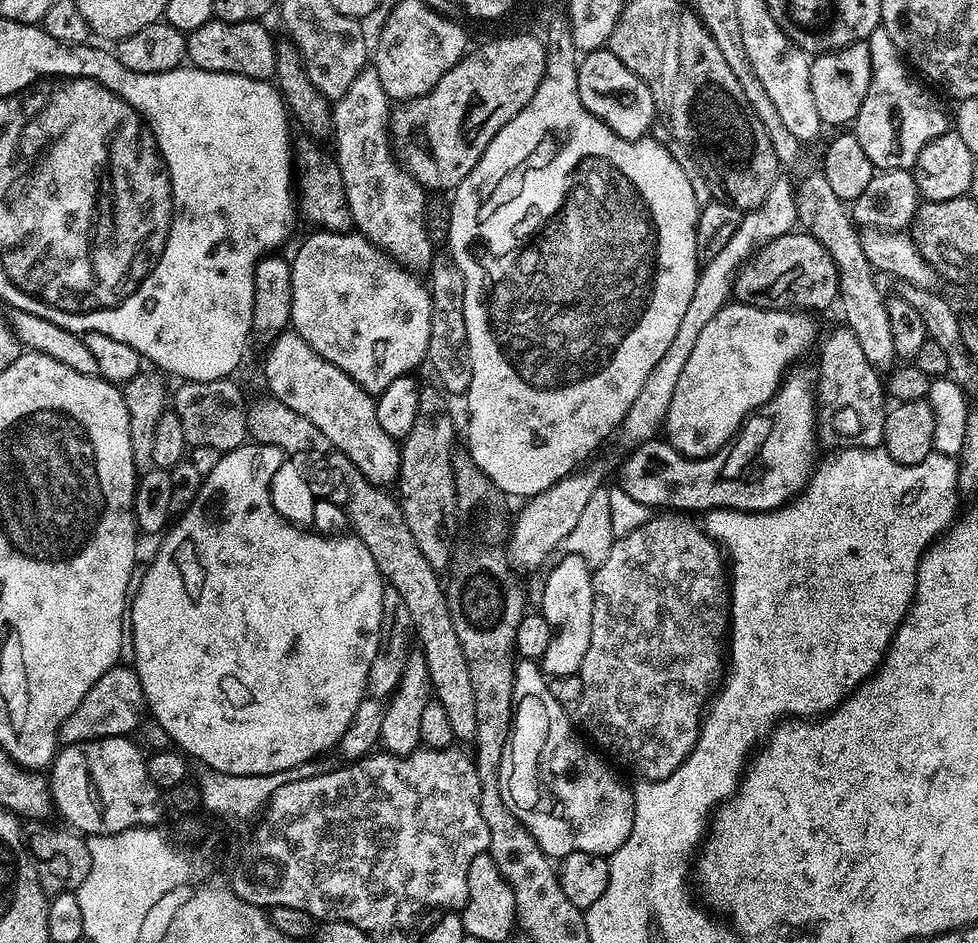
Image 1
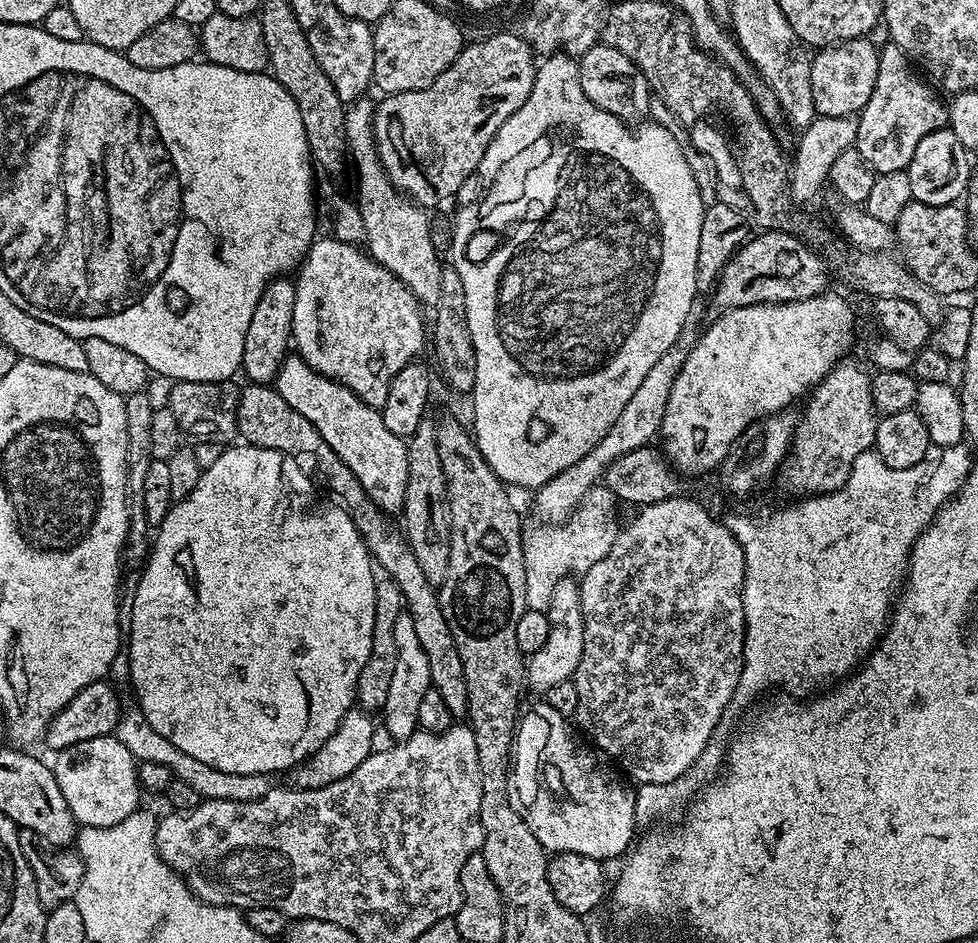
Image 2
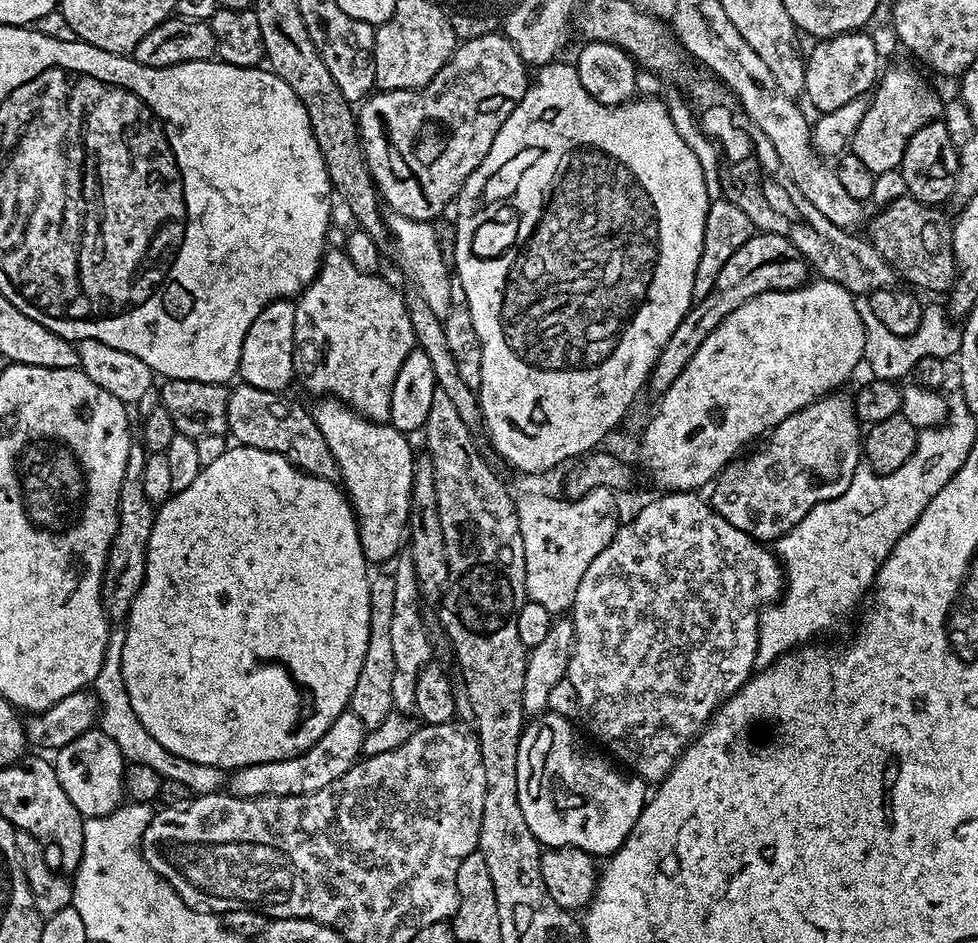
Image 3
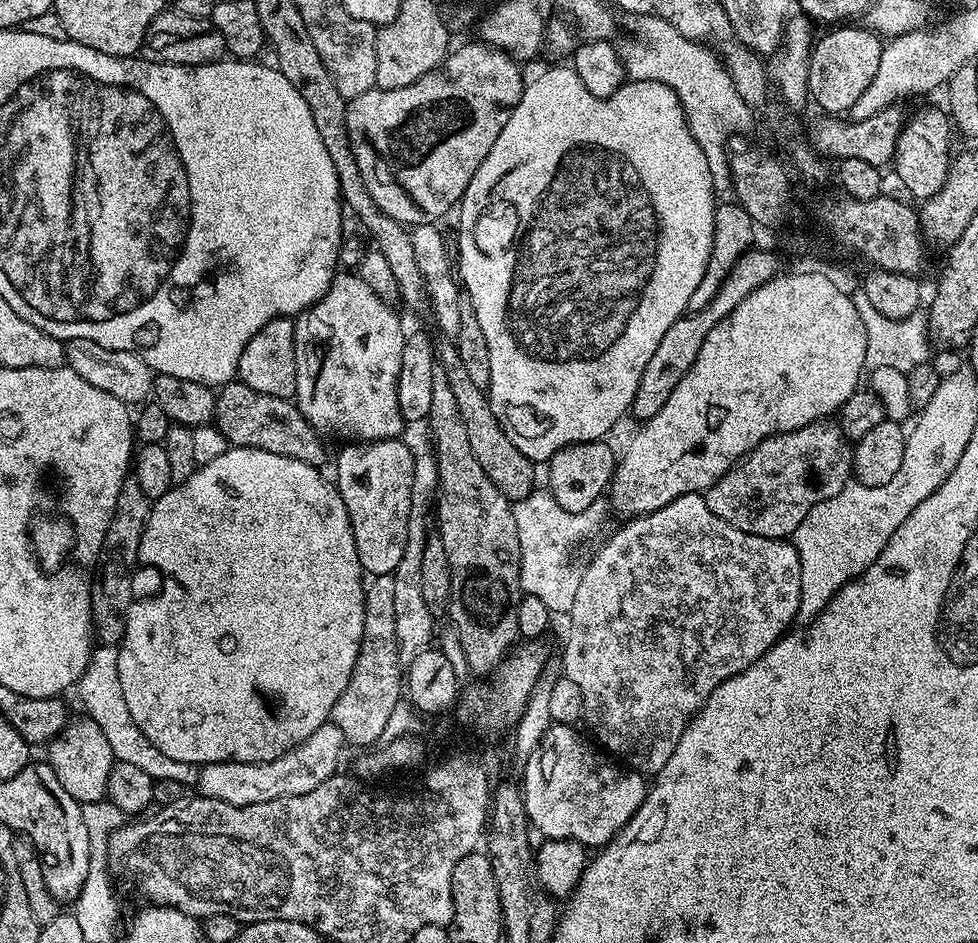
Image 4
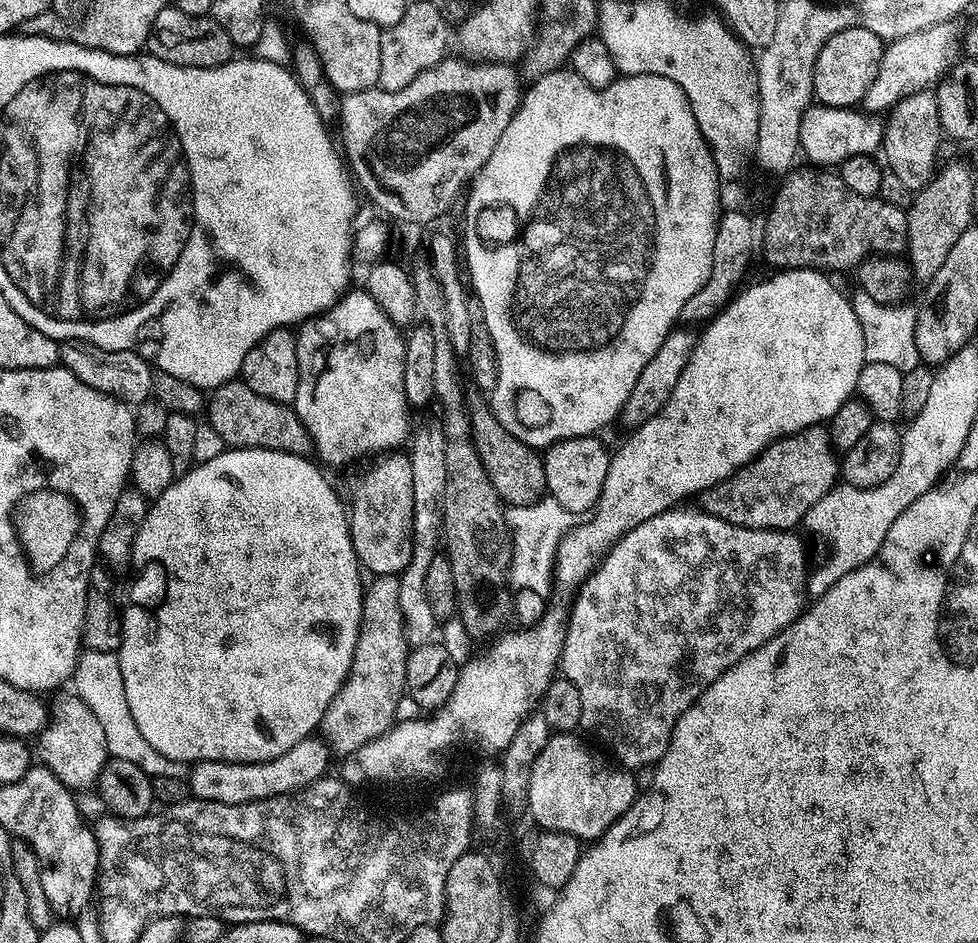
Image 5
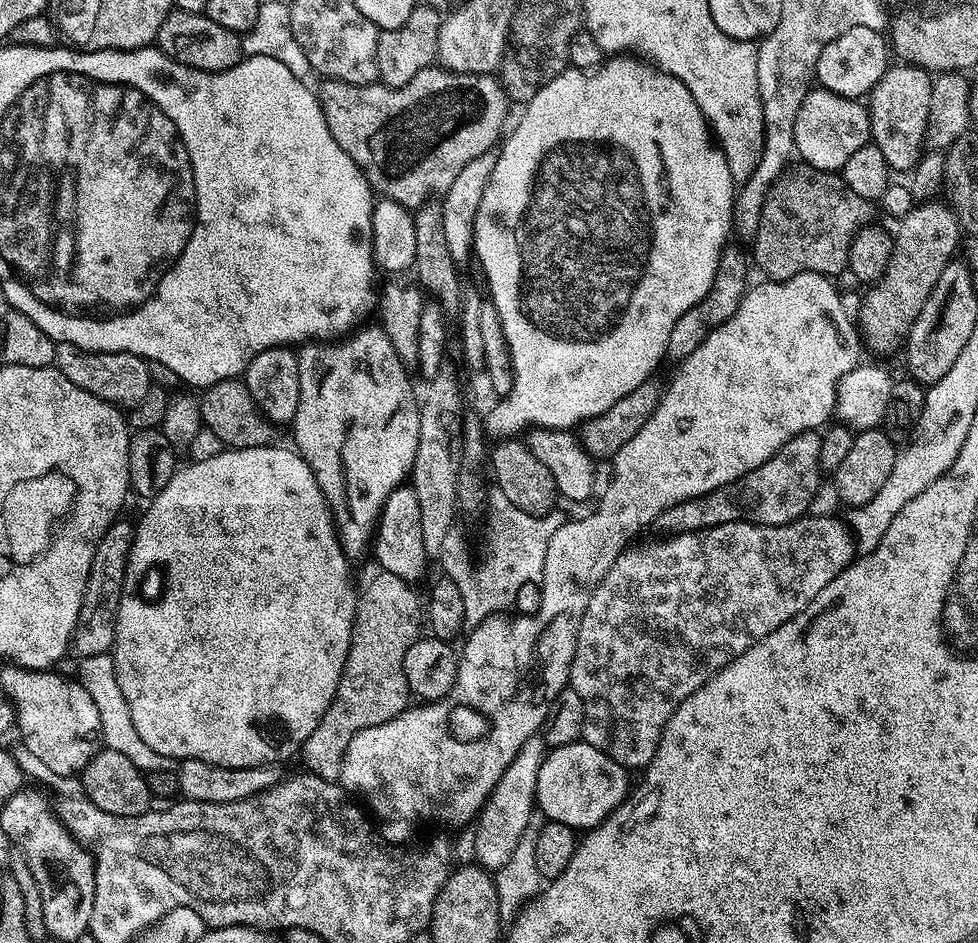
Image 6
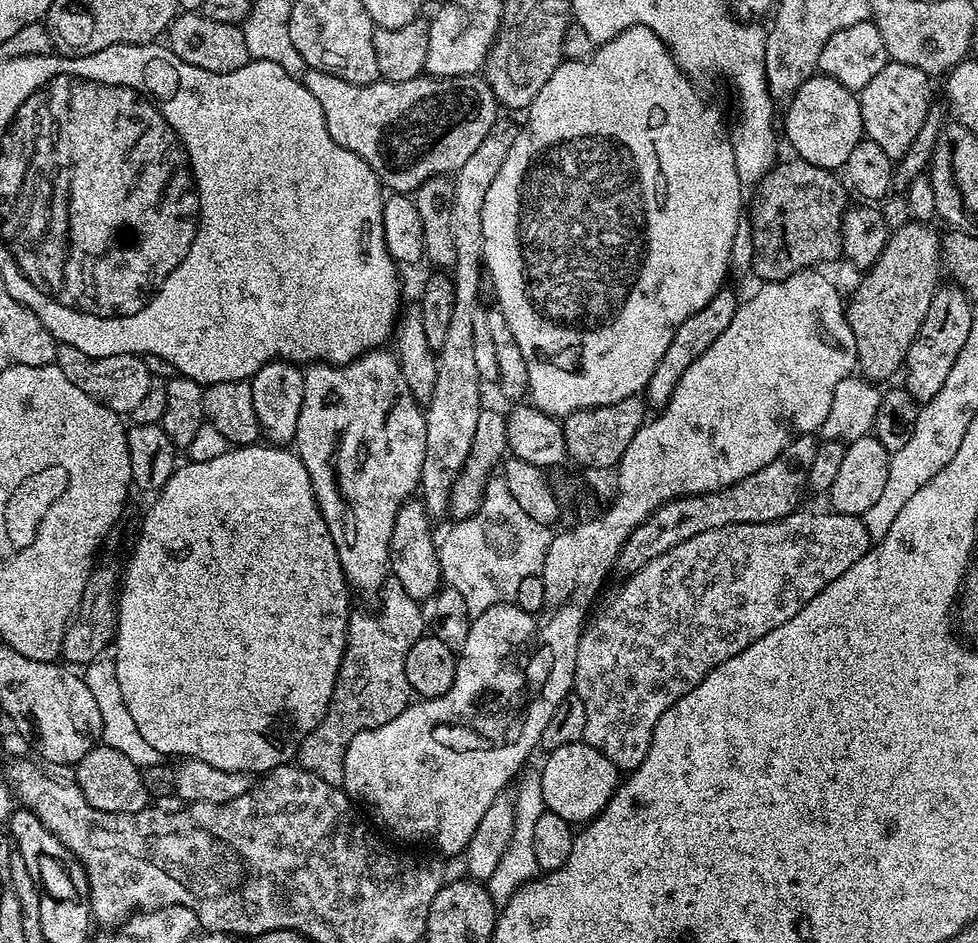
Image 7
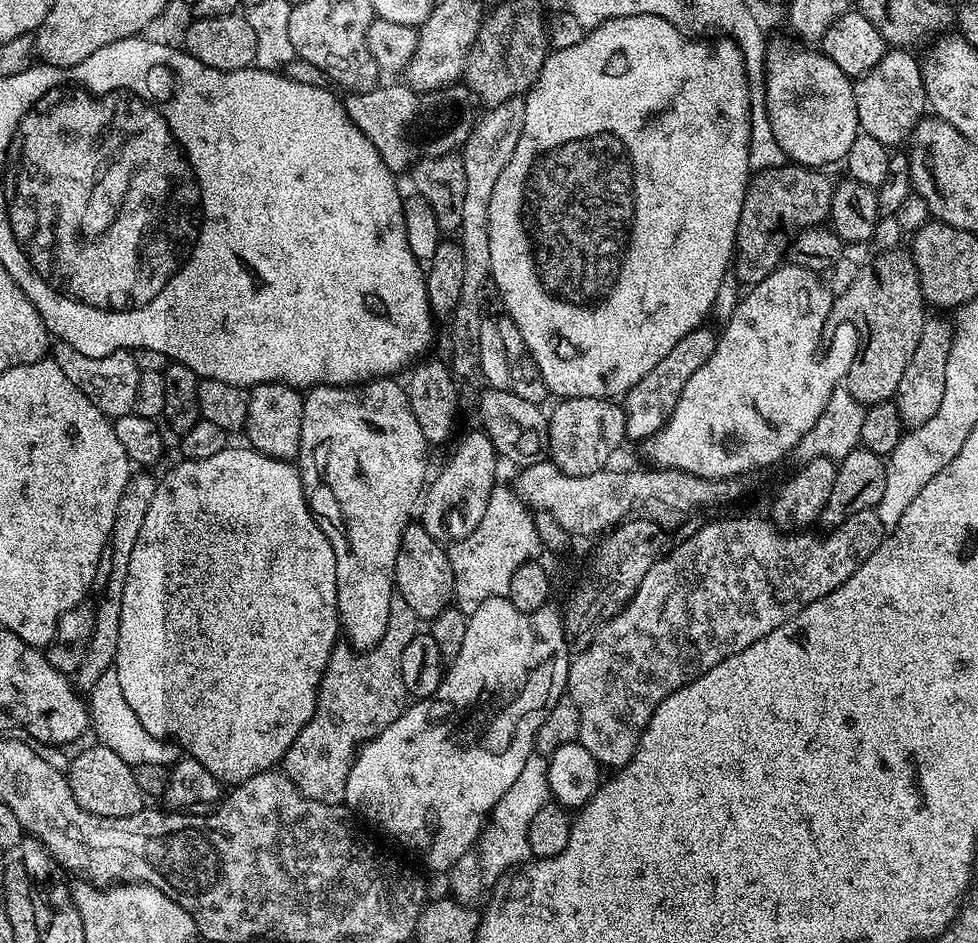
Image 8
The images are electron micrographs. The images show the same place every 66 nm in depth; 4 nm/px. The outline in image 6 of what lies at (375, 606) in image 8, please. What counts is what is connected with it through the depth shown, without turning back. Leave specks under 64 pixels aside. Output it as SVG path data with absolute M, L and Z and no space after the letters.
M361 327L359 330L353 331L343 342L308 342L299 349L298 370L300 377L298 378L298 386L300 393L298 394L298 414L294 414L290 425L292 436L296 439L295 451L299 452L302 459L310 466L310 470L328 502L328 507L332 510L332 519L336 526L336 535L340 538L342 550L352 562L356 562L356 559L367 548L369 551L374 540L376 525L380 519L380 510L384 507L388 495L396 488L401 487L411 477L414 458L418 454L418 436L420 434L420 400L418 399L418 392L416 396L415 390L412 389L412 380L408 377L409 369L402 362L402 358L398 358L398 350L394 350L394 346L388 335L385 334L383 327L375 327Z

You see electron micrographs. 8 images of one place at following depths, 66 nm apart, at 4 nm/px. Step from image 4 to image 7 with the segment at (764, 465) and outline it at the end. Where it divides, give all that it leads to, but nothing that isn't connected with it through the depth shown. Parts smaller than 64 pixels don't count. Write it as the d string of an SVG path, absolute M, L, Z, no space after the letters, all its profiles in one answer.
M815 435L797 436L788 443L786 450L782 450L782 454L778 454L778 458L774 458L774 462L762 466L762 470L754 470L750 478L742 478L742 482L734 482L713 492L669 500L628 535L620 550L618 568L624 574L637 572L646 566L646 562L654 562L654 558L666 554L666 550L674 550L674 546L698 538L698 534L706 534L706 530L735 524L770 524L791 516L797 511L800 491L805 491L808 483L817 443Z

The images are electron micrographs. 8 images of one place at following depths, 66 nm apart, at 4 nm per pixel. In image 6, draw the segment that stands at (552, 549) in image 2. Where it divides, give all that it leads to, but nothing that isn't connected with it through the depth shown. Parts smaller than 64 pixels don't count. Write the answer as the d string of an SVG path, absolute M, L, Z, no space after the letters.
M497 486L487 493L487 512L486 546L476 568L472 568L466 538L456 526L447 532L436 557L443 575L448 576L462 593L463 606L466 609L464 624L470 630L486 618L513 607L520 585L539 584L544 576L546 549L552 534L547 519L519 510Z

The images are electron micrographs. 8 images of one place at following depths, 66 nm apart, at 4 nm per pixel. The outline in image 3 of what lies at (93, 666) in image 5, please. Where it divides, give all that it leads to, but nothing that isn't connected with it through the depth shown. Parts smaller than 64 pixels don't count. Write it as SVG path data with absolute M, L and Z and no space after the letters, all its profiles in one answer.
M116 626L109 631L106 658L102 658L102 670L98 670L94 685L96 701L100 704L99 731L104 732L106 738L111 738L128 764L150 766L150 770L157 772L161 780L186 782L193 794L221 791L226 784L223 771L170 754L170 750L166 750L166 746L161 746L155 738L150 738L150 730L146 730L146 726L138 722L138 714L134 714L134 706L130 706L130 694L126 694L126 681L122 678L122 646L125 642L126 627Z

